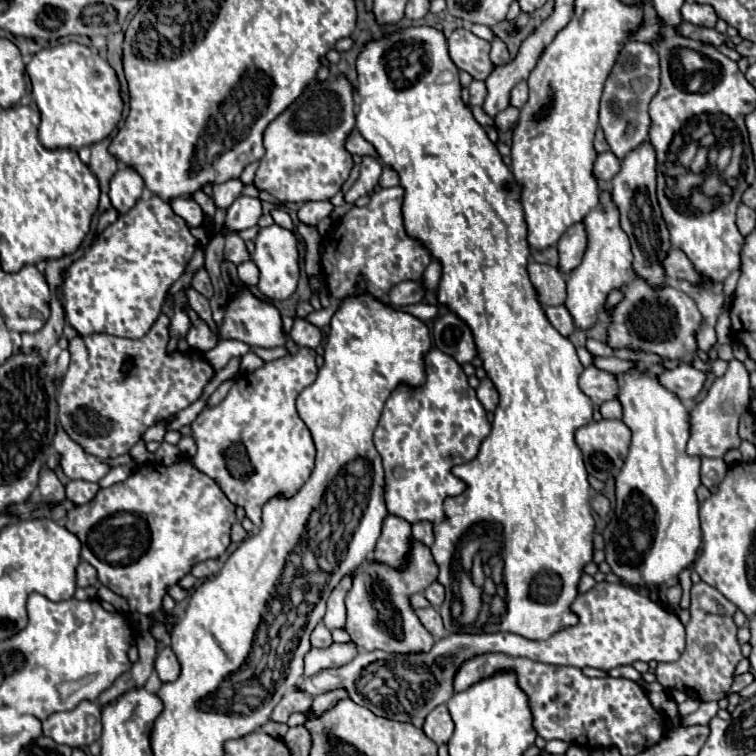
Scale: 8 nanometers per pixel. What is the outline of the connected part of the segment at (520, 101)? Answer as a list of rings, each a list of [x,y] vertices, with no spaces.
[[[522,81],[522,83],[518,83],[518,85],[512,89],[510,103],[520,109],[520,107],[526,103],[526,99],[528,99],[528,85],[526,85],[526,81]]]

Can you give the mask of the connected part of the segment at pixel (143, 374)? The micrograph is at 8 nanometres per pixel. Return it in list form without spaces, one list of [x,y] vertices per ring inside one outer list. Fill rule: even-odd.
[[[160,313],[152,329],[142,337],[142,339],[106,339],[112,335],[98,333],[98,335],[76,335],[70,339],[68,351],[70,351],[70,365],[68,371],[60,383],[60,399],[58,399],[58,417],[60,425],[64,431],[80,443],[80,447],[96,455],[100,459],[114,459],[124,453],[128,453],[138,437],[144,435],[148,427],[158,423],[160,419],[166,419],[168,415],[180,413],[184,407],[188,407],[192,401],[196,401],[204,389],[204,385],[212,379],[214,369],[208,365],[208,361],[198,353],[198,351],[188,351],[188,353],[174,353],[166,355],[166,345],[168,345],[168,325],[170,317]],[[126,359],[134,359],[134,367],[130,373],[122,373],[122,363]]]

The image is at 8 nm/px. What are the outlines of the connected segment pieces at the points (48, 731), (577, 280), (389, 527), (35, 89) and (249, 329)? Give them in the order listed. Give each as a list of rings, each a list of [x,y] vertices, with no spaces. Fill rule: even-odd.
[[[82,701],[74,711],[62,711],[42,721],[42,731],[56,743],[70,747],[88,747],[100,739],[100,707],[92,701]]]
[[[602,193],[600,195],[600,205],[598,209],[590,211],[586,217],[584,217],[584,223],[586,223],[586,231],[588,231],[588,247],[586,247],[586,253],[584,253],[584,259],[582,263],[570,271],[570,275],[566,275],[566,283],[568,283],[568,299],[566,299],[566,309],[570,311],[572,319],[574,319],[574,325],[576,329],[592,329],[594,323],[600,319],[602,311],[606,311],[606,297],[610,291],[622,287],[626,281],[632,279],[634,271],[630,271],[632,267],[632,251],[630,251],[630,241],[628,241],[628,235],[622,231],[620,227],[620,215],[618,215],[618,209],[616,205],[612,203],[612,197],[610,193]]]
[[[388,513],[382,523],[382,533],[372,553],[372,559],[402,569],[410,551],[410,535],[410,523]]]
[[[64,43],[42,49],[26,65],[32,97],[40,109],[40,141],[46,149],[80,149],[106,139],[122,117],[120,83],[114,69],[98,53],[80,43]]]
[[[242,291],[236,299],[228,301],[220,335],[222,339],[238,339],[238,341],[248,343],[250,347],[266,347],[266,349],[280,347],[288,339],[288,335],[282,331],[282,319],[280,319],[278,309],[268,301],[256,299],[250,291]]]

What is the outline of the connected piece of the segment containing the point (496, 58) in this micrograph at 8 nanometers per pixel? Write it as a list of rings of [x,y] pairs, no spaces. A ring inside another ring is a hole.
[[[494,39],[492,41],[492,51],[490,51],[490,59],[494,65],[504,65],[510,61],[510,55],[508,55],[508,49],[506,45],[500,41],[500,39]]]

